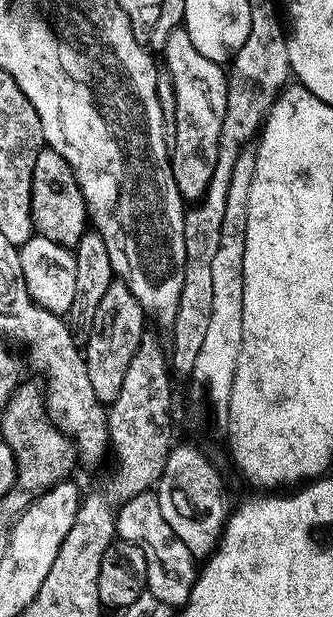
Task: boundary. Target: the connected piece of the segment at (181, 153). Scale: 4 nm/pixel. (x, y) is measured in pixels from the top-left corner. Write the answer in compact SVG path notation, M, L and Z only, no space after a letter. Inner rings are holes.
M179 25L171 32L164 46L165 53L165 70L172 85L178 83L172 119L178 122L178 131L182 131L182 135L190 135L190 139L202 139L202 143L178 143L178 147L168 147L172 177L183 200L198 201L205 195L218 162L218 148L214 145L214 135L220 135L222 124L218 119L214 119L214 111L223 111L221 100L226 95L228 75L219 64L197 51L188 37L185 26Z

